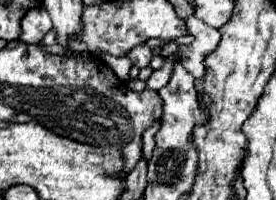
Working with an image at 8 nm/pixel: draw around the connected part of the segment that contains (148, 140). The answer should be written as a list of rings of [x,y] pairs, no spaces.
[[[158,121],[150,127],[150,129],[147,129],[144,131],[143,136],[142,136],[142,141],[143,141],[143,155],[146,157],[147,161],[149,161],[152,157],[152,151],[155,148],[155,141],[154,141],[154,136],[158,132]]]

